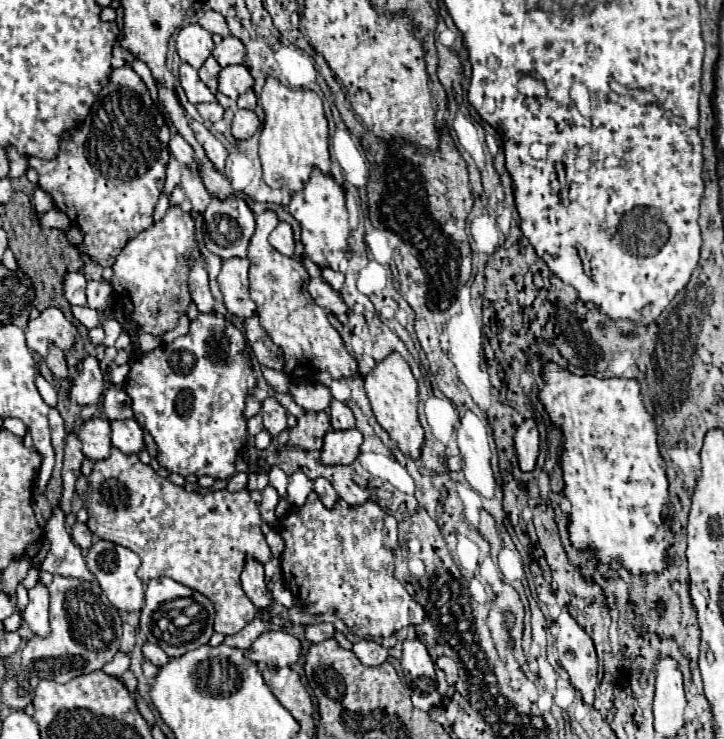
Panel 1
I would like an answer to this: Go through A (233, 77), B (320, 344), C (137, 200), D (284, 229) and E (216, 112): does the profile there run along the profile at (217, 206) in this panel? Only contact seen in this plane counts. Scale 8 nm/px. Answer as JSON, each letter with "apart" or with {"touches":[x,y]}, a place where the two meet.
{"A":"apart","B":{"touches":[252,236]},"C":"apart","D":"apart","E":"apart"}

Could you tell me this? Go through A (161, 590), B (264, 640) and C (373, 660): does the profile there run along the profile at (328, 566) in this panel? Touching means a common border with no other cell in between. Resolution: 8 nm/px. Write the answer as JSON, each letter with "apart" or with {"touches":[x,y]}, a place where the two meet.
{"A":"apart","B":"apart","C":{"touches":[370,638]}}

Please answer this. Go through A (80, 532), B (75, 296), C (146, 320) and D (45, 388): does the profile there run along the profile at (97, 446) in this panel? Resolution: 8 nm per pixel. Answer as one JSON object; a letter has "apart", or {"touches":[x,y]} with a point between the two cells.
{"A":"apart","B":"apart","C":"apart","D":"apart"}

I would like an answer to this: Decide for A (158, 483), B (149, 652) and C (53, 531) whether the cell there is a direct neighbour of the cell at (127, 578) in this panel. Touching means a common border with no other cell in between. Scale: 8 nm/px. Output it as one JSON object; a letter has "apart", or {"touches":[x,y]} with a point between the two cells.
{"A":{"touches":[131,550]},"B":"apart","C":{"touches":[89,569]}}

